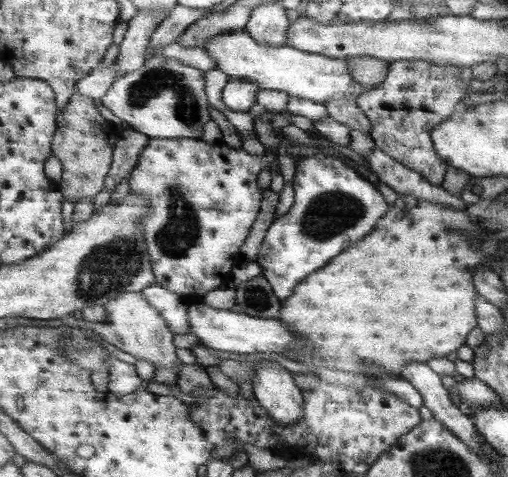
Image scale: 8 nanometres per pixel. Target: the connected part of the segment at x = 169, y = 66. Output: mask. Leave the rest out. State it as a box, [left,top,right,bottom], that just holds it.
[100,55,211,139]

